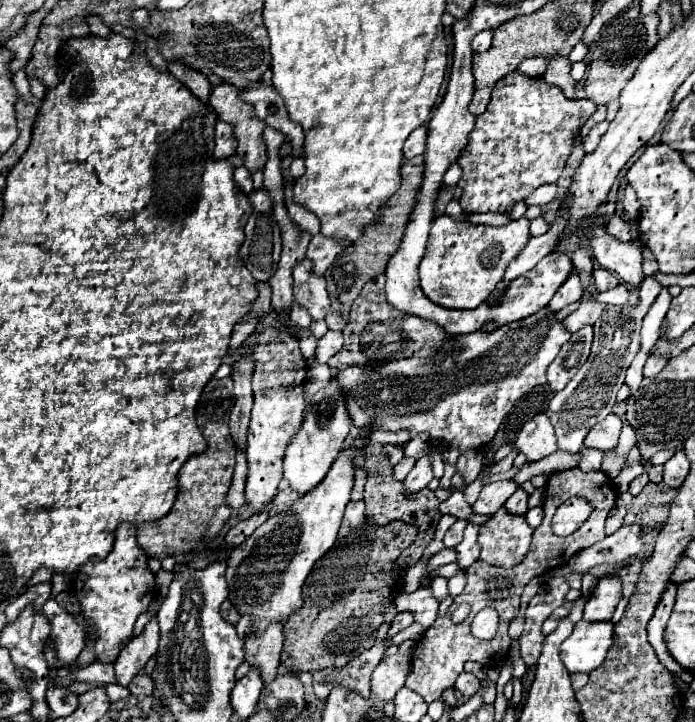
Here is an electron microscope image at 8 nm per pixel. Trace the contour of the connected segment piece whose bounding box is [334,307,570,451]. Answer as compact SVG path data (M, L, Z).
M544 307L536 315L502 325L492 333L476 331L452 339L464 343L464 351L460 351L456 359L444 359L444 363L436 363L436 367L424 367L428 359L400 359L386 365L384 381L372 381L372 373L360 367L348 367L340 375L336 375L334 379L344 389L344 395L348 399L348 411L354 427L364 429L368 427L368 423L376 423L376 429L384 431L410 429L412 437L428 431L432 441L442 441L448 445L458 443L460 451L482 449L492 441L512 405L536 385L546 383L546 369L556 359L560 347L570 339L570 335L568 331L564 331L564 327L560 327L560 321L554 319L554 313Z

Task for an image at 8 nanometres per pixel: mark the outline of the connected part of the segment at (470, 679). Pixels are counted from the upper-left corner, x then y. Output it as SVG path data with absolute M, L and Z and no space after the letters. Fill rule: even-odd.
M460 673L458 679L456 679L454 689L460 691L460 693L468 699L468 697L472 697L472 695L480 689L480 681L478 681L478 677L472 675L472 673Z

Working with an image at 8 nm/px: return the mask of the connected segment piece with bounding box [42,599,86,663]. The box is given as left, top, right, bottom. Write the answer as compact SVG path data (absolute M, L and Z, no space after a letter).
M48 599L44 603L42 611L44 611L44 615L48 615L48 619L52 623L50 635L56 641L56 657L62 663L72 663L86 645L84 627L76 621L76 617L72 613L68 613L64 607L60 607L56 599Z

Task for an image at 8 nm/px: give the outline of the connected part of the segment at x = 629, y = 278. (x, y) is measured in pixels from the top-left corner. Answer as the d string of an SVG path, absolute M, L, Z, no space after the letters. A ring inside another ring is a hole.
M604 225L592 227L592 249L600 267L616 273L626 285L640 287L644 281L642 271L642 245L636 241L620 243L612 239Z

